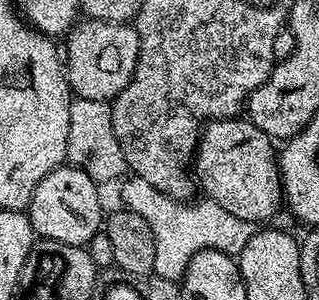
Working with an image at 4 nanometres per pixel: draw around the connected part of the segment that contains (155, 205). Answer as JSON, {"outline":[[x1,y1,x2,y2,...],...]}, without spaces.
{"outline":[[133,174,125,177,120,184,121,205,127,210,137,212,150,225,154,235,153,273,163,279,179,281,190,260,200,251,216,250,238,256,250,237,257,232,255,223,231,215,226,208,221,208,208,199,200,198,196,202,168,197]]}

